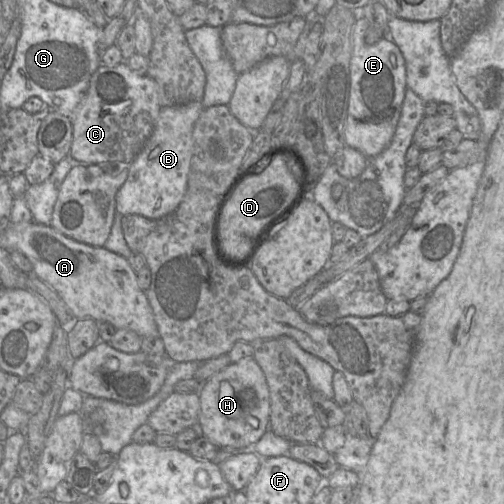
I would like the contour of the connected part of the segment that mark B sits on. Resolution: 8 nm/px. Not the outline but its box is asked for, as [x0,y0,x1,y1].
[116,101,203,219]

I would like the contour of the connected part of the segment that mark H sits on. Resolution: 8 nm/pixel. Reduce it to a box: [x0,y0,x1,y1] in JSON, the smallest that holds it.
[198,357,270,448]

